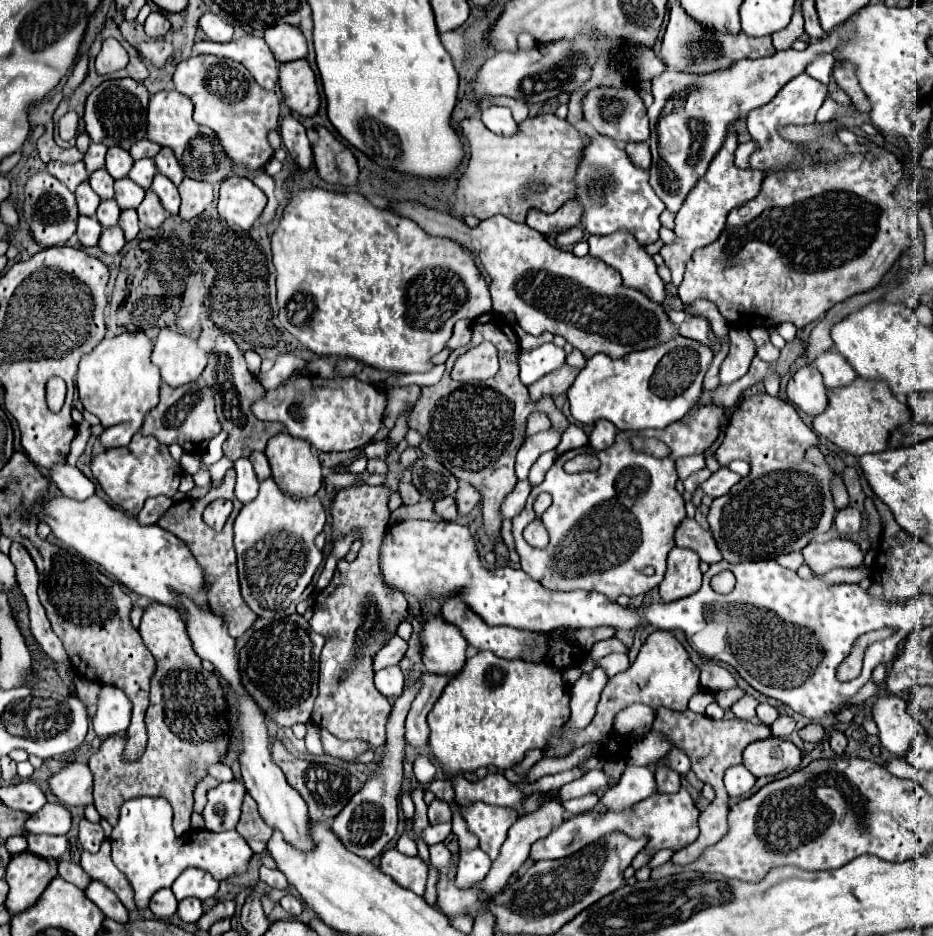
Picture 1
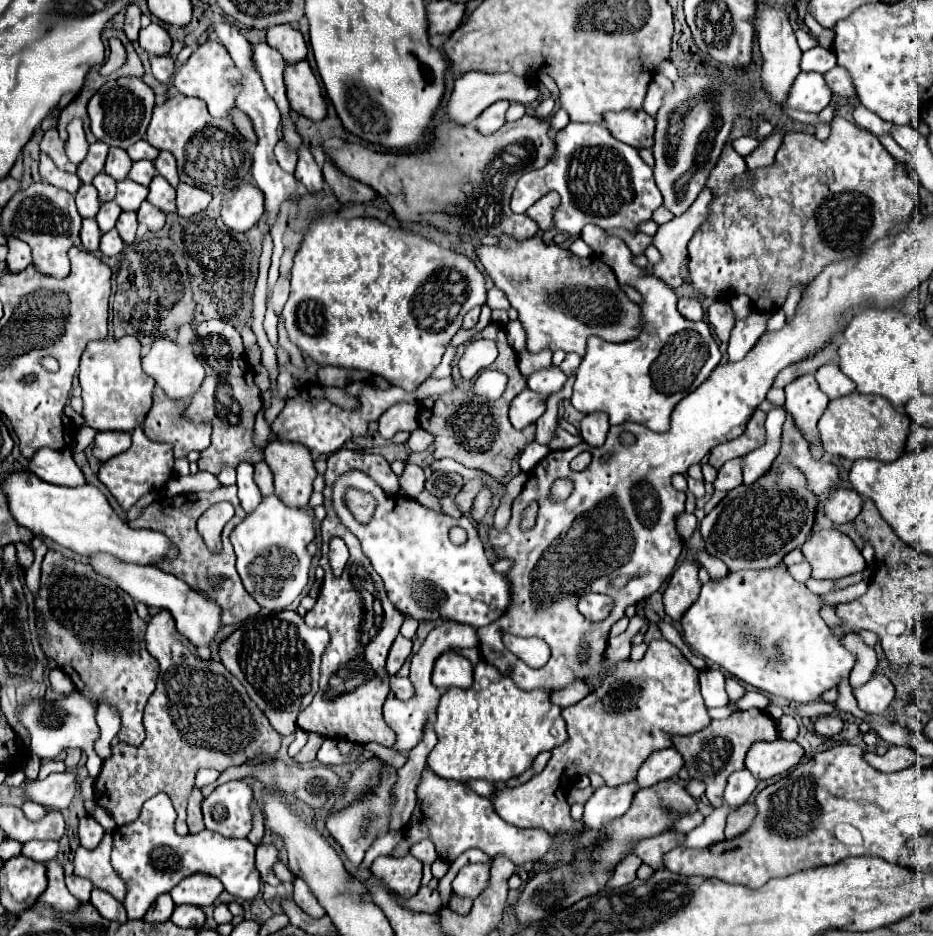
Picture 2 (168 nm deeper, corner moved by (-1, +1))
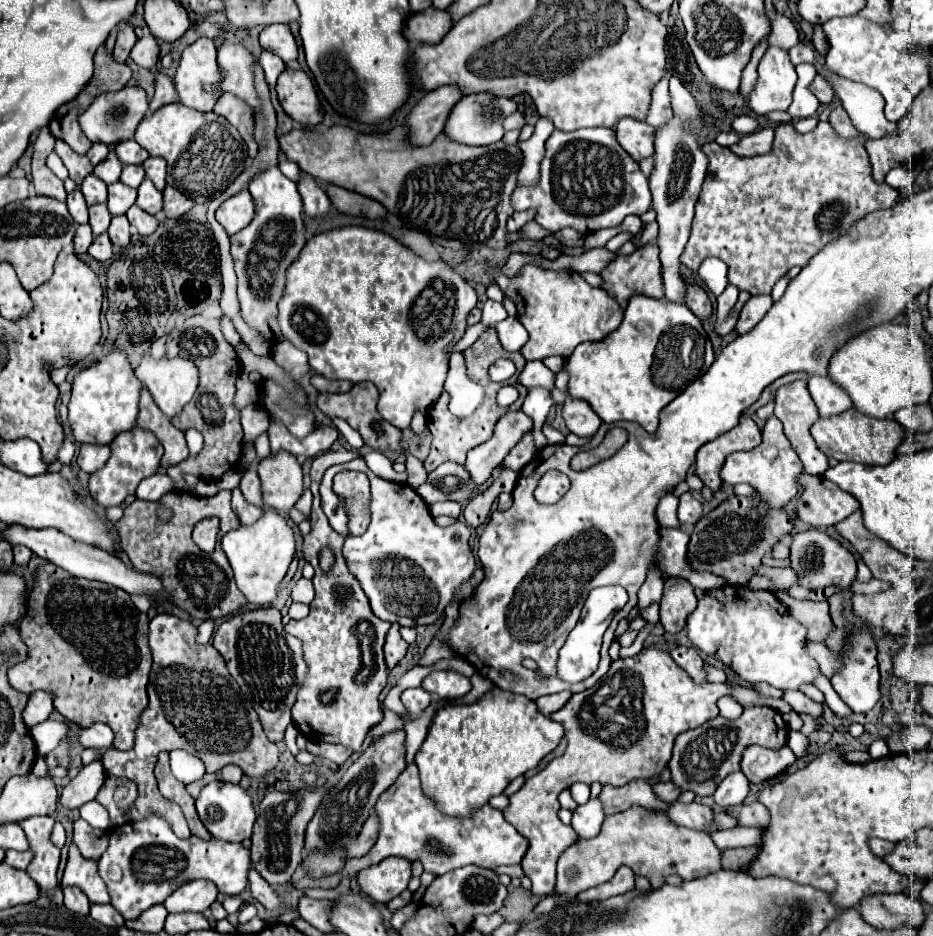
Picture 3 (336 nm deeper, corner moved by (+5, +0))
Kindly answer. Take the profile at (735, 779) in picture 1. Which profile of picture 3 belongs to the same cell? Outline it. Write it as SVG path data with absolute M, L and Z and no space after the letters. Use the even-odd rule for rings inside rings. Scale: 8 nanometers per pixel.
M734 772L734 774L726 776L718 784L718 788L716 788L716 792L714 792L712 798L714 798L714 802L718 806L730 808L730 806L736 806L736 804L744 802L744 798L748 794L748 786L750 786L748 778L742 772Z

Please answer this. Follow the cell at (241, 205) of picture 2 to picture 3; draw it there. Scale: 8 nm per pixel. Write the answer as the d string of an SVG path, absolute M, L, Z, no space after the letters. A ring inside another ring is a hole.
M248 190L238 192L236 196L228 198L216 210L216 220L224 226L224 230L232 236L246 228L254 218L254 200Z

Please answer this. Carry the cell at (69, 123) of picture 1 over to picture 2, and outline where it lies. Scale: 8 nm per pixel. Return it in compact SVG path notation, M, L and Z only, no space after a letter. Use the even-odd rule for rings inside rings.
M72 119L68 123L68 143L65 143L66 153L70 157L72 163L80 165L85 159L89 143L86 143L86 137L84 137L84 129L82 129L82 119Z

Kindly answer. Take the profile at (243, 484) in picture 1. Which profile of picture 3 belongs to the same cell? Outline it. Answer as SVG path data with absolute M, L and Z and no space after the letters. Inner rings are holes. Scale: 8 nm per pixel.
M234 488L232 490L232 508L240 520L242 526L248 526L248 524L254 524L260 516L262 516L262 508L256 508L252 504L248 504L240 492L240 488Z

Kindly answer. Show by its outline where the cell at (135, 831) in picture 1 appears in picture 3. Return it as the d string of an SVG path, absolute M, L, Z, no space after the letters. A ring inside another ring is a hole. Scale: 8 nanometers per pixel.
M158 816L112 828L110 846L98 860L98 872L108 886L110 904L126 920L136 920L144 910L162 904L176 888L192 880L210 880L222 894L238 896L248 886L250 868L250 850L242 844L230 844L216 838L202 840L198 836L182 840Z

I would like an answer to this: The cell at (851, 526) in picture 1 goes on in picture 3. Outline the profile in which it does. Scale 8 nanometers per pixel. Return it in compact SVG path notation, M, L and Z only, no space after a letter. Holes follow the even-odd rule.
M802 472L802 476L798 476L798 486L802 492L796 500L796 516L810 526L834 526L860 510L852 494L840 490L822 476Z

